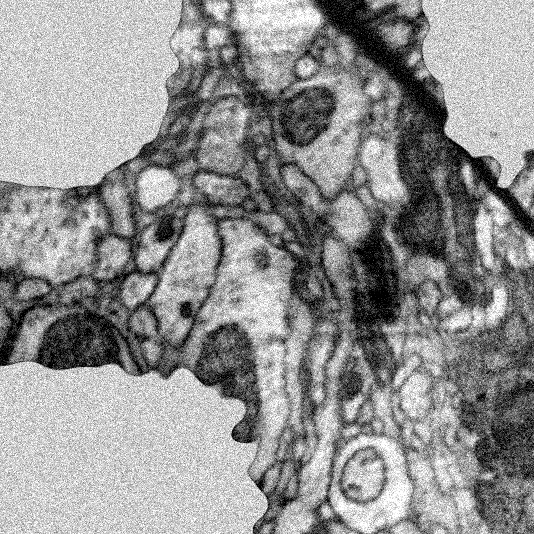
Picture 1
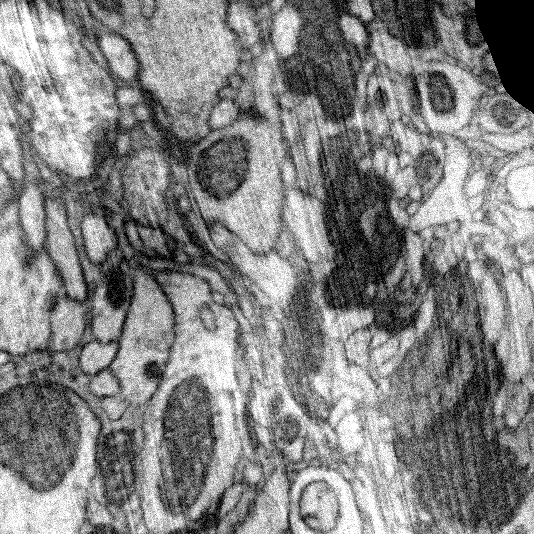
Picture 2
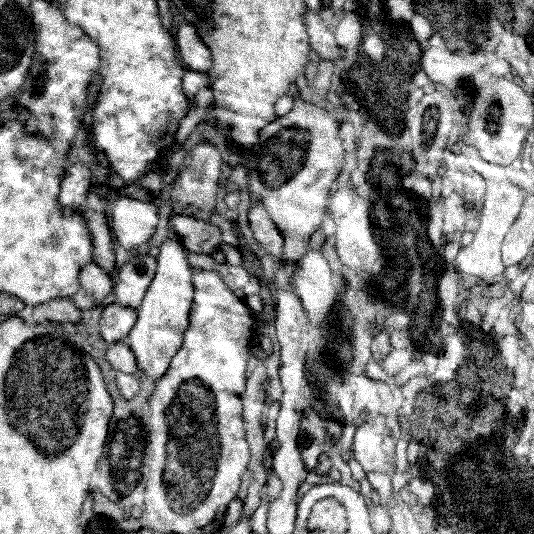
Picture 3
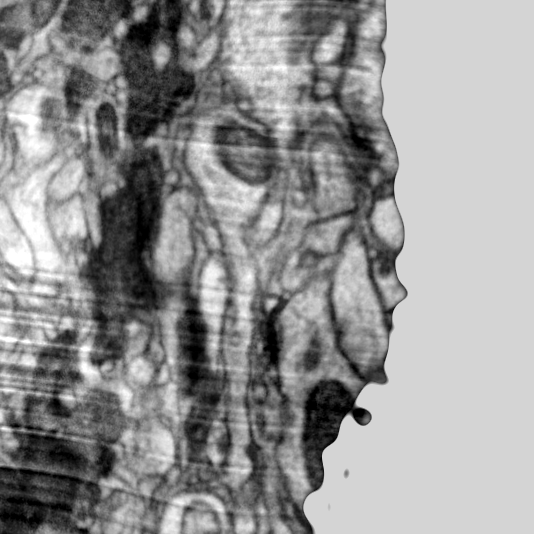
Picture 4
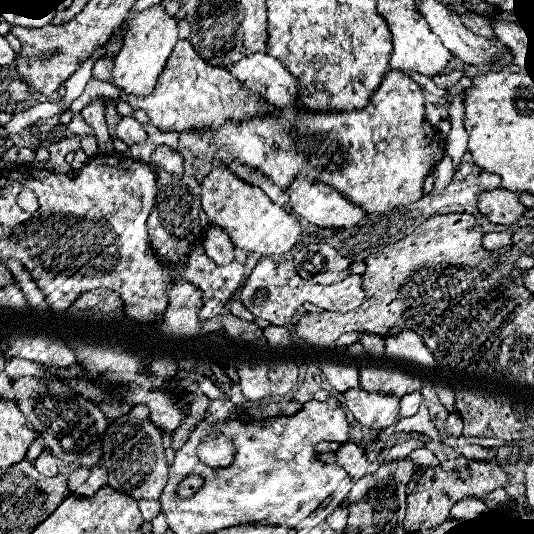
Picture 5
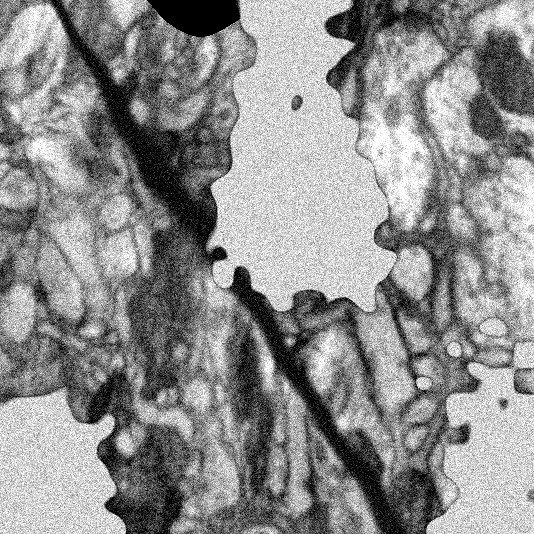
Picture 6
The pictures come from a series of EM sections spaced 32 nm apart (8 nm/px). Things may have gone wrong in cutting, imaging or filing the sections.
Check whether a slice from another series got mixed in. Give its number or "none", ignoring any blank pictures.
5

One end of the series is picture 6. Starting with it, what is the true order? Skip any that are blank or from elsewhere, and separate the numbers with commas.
6, 4, 3, 1, 2

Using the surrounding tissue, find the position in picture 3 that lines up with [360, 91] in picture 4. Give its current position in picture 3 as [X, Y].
[168, 99]

